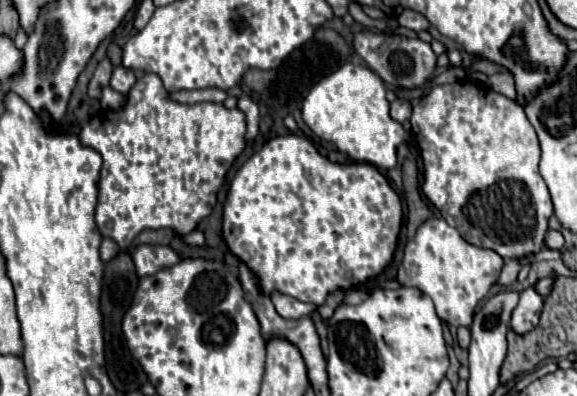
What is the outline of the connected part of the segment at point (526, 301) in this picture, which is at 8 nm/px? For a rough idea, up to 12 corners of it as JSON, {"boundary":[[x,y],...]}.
{"boundary":[[533,286],[521,292],[511,330],[527,334],[537,326],[543,298]]}

